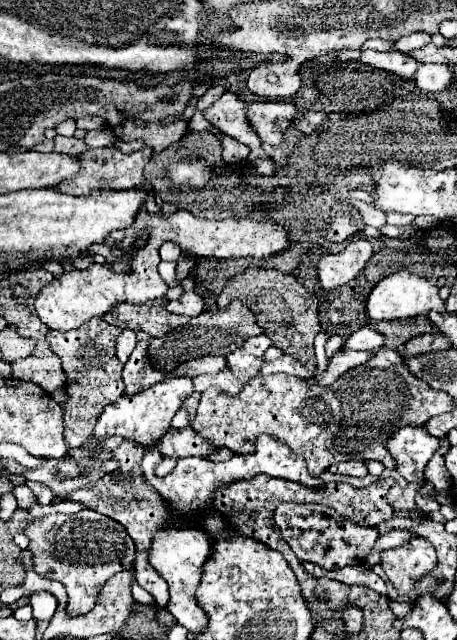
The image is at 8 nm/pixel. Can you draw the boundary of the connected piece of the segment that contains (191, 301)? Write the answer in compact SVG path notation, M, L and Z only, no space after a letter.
M186 278L182 282L184 286L184 294L176 300L176 302L168 302L164 308L172 314L186 314L186 316L198 316L206 310L204 300L194 292L194 282L190 278Z

